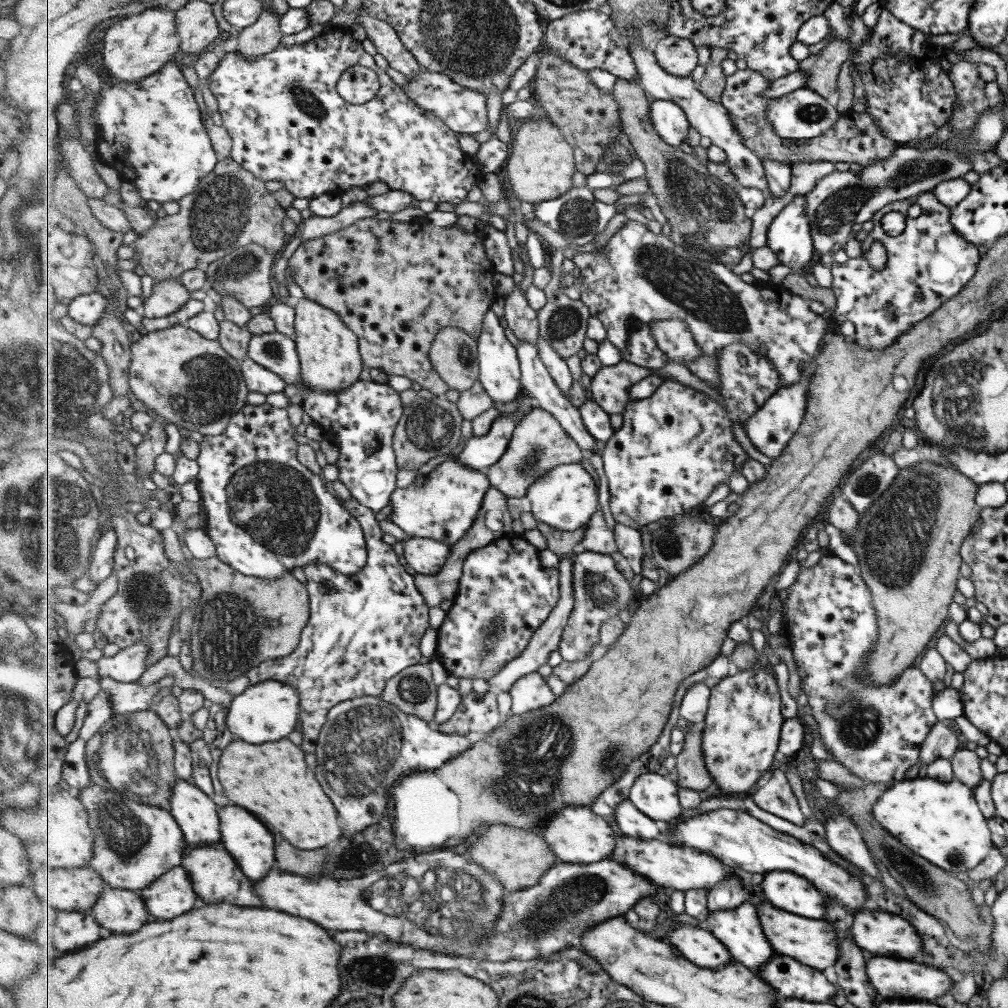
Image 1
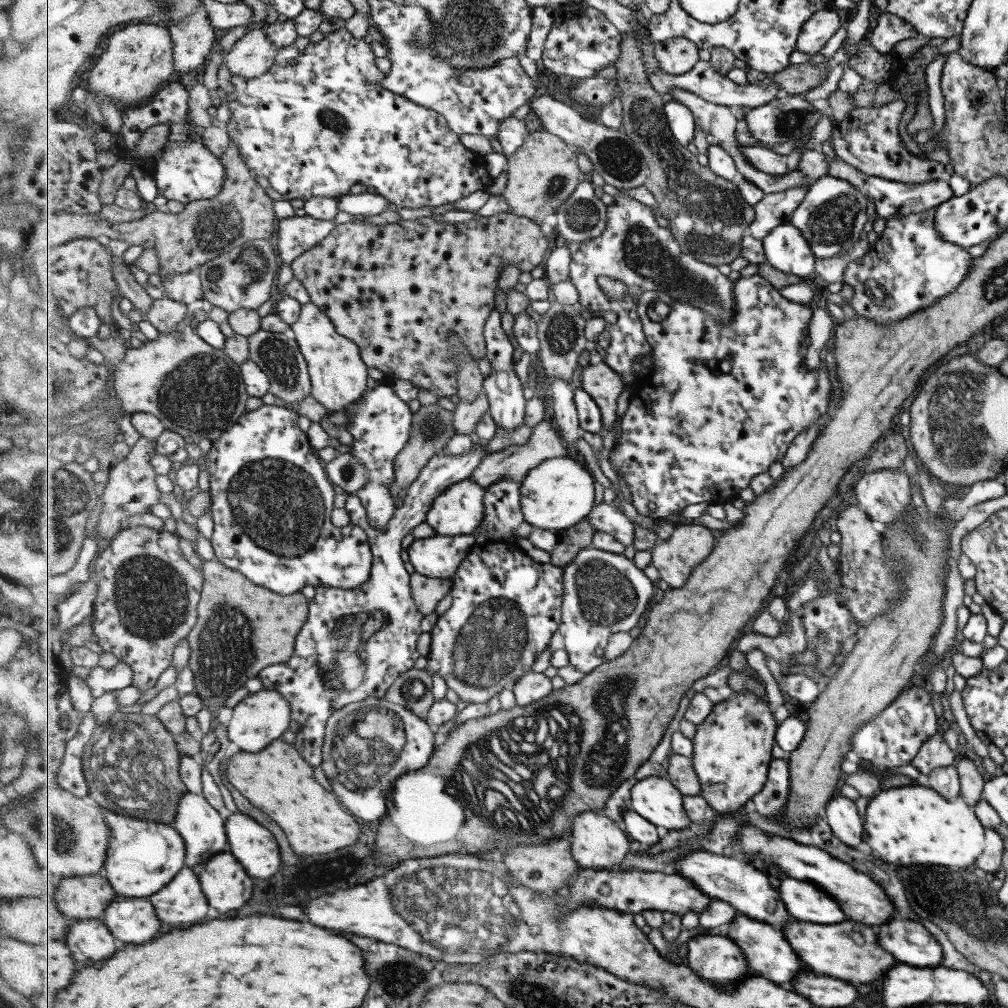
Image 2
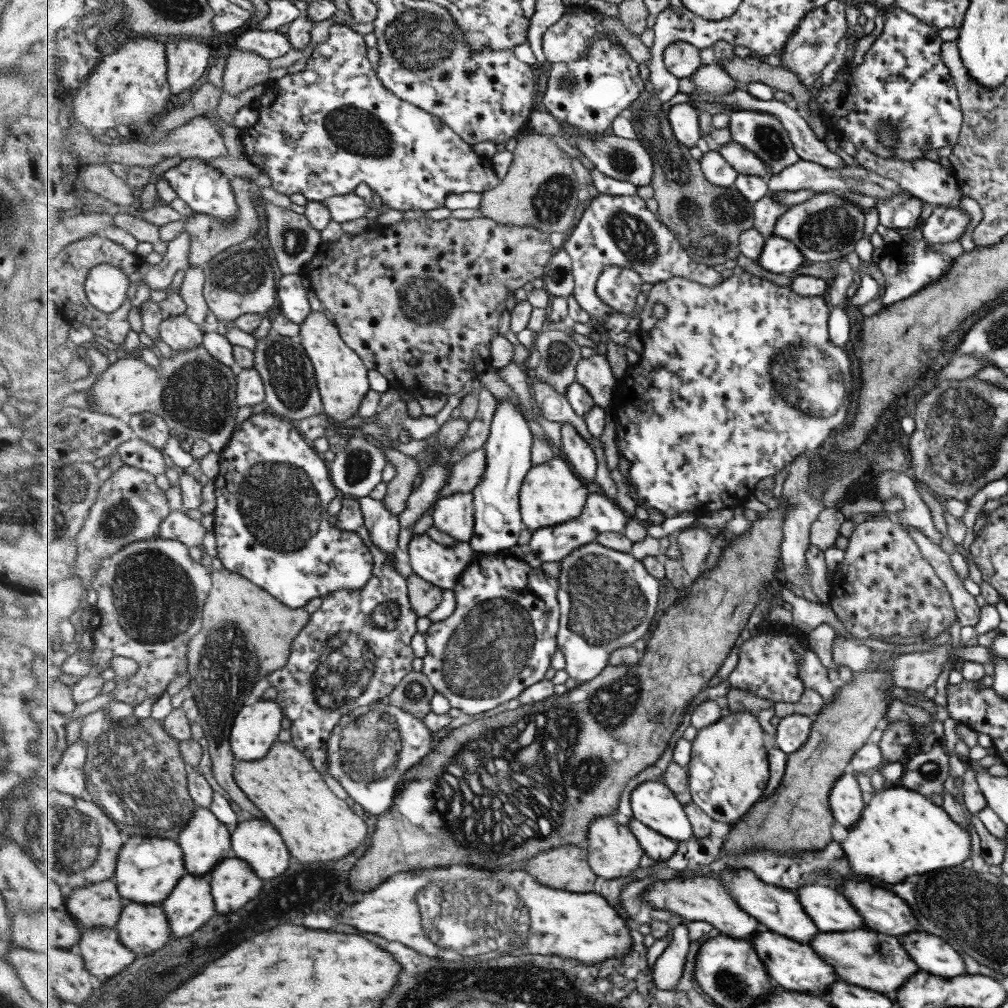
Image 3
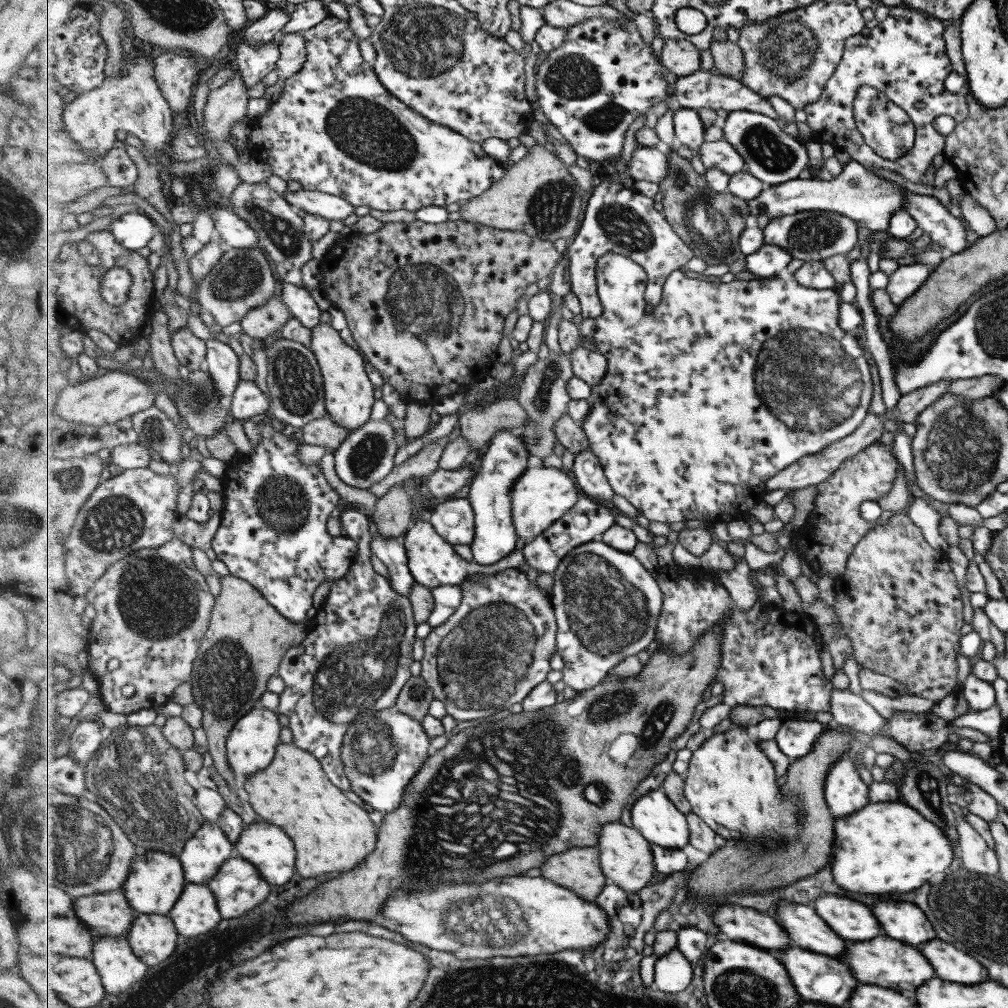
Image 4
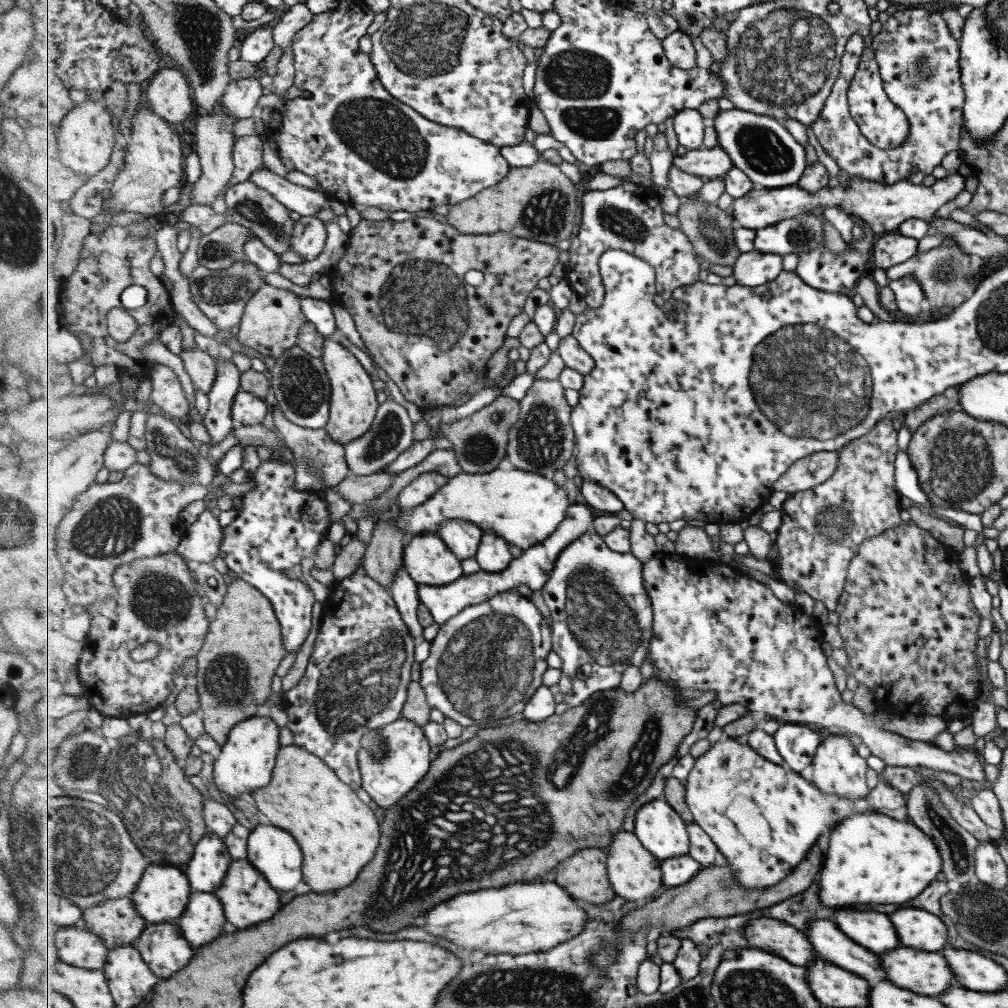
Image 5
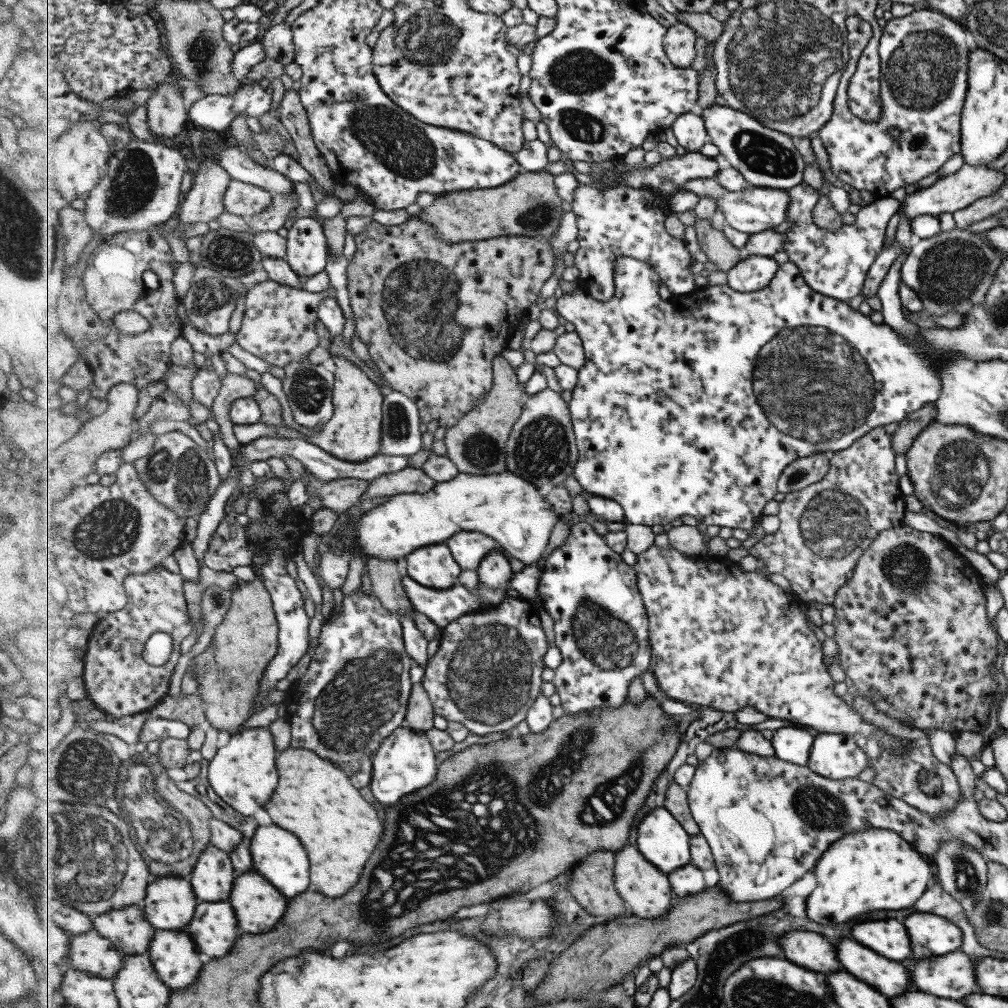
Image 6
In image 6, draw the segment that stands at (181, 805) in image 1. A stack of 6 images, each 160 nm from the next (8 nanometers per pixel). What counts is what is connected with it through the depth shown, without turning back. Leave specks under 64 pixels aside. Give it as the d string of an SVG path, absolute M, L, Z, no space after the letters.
M211 842L201 853L189 880L201 902L221 902L230 900L236 877L230 854Z

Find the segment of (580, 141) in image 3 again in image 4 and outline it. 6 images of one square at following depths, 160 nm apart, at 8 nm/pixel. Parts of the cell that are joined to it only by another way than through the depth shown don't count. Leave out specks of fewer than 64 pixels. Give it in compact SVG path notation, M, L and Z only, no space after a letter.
M635 147L628 164L628 173L633 180L660 183L668 173L669 160L664 148Z

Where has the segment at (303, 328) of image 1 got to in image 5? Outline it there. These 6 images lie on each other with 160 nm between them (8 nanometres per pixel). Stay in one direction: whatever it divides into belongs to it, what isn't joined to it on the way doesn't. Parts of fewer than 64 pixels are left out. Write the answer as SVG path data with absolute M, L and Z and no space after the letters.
M325 337L322 361L327 378L331 382L331 394L329 394L331 406L329 406L329 422L323 427L333 440L347 444L365 436L372 427L381 405L377 402L377 390L373 386L374 379L361 366L361 362L347 348L341 346L337 339Z

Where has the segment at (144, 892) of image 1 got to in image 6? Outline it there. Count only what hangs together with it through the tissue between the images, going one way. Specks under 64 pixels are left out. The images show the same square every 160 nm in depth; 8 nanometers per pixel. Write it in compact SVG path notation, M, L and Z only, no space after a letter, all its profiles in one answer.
M230 901L200 902L185 931L196 941L202 956L213 960L229 956L236 940L245 934Z

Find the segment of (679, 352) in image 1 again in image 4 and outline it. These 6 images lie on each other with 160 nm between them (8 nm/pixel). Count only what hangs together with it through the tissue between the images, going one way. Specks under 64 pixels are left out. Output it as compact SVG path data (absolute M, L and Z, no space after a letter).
M607 252L605 256L599 258L597 262L597 294L599 294L599 300L601 300L601 306L604 306L604 314L598 316L597 318L587 318L580 323L580 331L583 339L588 341L595 350L603 353L608 358L608 374L605 375L604 380L596 386L592 386L593 403L588 415L582 422L579 422L587 433L589 440L591 441L590 450L593 451L601 461L603 468L605 469L605 476L607 476L608 482L614 491L623 496L643 517L647 518L649 521L656 521L661 523L673 522L684 522L688 523L691 521L703 521L710 524L714 523L731 523L733 521L740 520L749 516L749 510L753 510L755 506L759 506L761 502L765 502L765 495L768 494L767 482L771 478L777 476L779 472L782 472L788 466L795 464L800 458L805 455L813 454L819 452L822 448L825 448L828 444L851 434L859 422L863 420L865 412L867 412L867 406L869 406L869 400L871 397L871 374L869 373L869 364L863 358L861 354L861 347L864 346L859 344L855 340L855 333L851 331L841 330L837 326L837 304L839 304L839 296L835 294L834 289L816 289L809 288L807 285L799 284L797 279L789 276L781 276L779 278L771 278L765 280L737 280L727 283L727 282L707 282L707 280L696 280L696 278L689 278L689 276L684 276L684 272L677 270L669 276L667 286L664 287L663 301L658 305L649 304L646 297L646 288L648 287L648 273L646 270L634 259L628 256L623 256L617 254L616 252Z

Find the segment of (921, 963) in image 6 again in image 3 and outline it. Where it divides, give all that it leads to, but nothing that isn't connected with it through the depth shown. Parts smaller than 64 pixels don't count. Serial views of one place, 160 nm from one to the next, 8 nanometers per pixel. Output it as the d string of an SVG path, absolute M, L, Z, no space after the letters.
M857 928L851 932L821 932L808 942L813 953L827 964L833 964L833 972L849 984L859 988L869 988L875 992L891 992L907 980L909 974L919 972L919 967L909 960L909 955L901 948L898 937L879 934L875 930Z

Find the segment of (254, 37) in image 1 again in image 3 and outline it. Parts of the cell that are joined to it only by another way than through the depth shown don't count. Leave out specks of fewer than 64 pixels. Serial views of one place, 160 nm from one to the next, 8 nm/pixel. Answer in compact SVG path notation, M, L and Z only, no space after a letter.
M235 49L228 56L224 90L229 95L241 94L257 84L268 84L271 62L253 51Z

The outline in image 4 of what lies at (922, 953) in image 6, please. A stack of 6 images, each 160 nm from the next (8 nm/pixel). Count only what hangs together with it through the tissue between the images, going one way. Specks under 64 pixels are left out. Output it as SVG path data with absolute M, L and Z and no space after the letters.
M875 902L871 906L873 914L883 928L883 934L901 940L909 946L920 947L921 944L936 937L932 924L923 912L907 902Z

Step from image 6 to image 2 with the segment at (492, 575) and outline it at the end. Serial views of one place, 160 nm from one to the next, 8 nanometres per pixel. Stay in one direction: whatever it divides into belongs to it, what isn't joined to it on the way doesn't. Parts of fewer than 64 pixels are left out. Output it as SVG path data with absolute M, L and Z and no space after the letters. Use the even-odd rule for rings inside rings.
M494 310L491 315L488 316L485 323L485 338L488 345L488 351L486 354L486 361L492 366L492 371L485 375L484 380L484 392L487 393L490 400L490 414L496 420L499 427L504 429L519 428L523 426L523 418L525 418L525 406L527 406L527 400L523 396L523 382L521 378L517 376L515 372L515 360L513 360L513 352L515 352L515 346L513 342L509 340L509 335L505 334L505 330L501 328L501 314ZM515 481L495 483L485 492L485 515L480 526L484 532L480 541L513 540L515 532L525 521L521 506L521 488L523 484Z

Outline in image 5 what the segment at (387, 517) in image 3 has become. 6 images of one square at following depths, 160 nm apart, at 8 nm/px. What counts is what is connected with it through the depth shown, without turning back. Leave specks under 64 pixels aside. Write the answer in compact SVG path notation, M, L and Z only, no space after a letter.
M400 566L390 590L392 597L396 600L397 608L400 609L401 616L405 620L405 624L409 625L417 644L425 641L422 638L424 626L420 624L418 616L421 603L419 589L420 584L404 566Z

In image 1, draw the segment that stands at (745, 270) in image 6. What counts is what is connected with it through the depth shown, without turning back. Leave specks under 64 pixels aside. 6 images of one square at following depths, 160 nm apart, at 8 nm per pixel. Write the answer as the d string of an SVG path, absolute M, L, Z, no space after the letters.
M805 195L795 197L768 228L767 245L780 256L782 266L805 268L815 256L805 205Z

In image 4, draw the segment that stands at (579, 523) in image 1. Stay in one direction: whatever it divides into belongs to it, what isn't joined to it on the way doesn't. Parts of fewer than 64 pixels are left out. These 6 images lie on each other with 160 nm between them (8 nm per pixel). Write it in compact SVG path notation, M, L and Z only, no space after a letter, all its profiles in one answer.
M529 467L515 483L511 498L513 498L513 522L517 527L517 536L525 542L535 540L545 534L553 523L564 519L579 503L583 492L576 484L574 476L553 467Z

